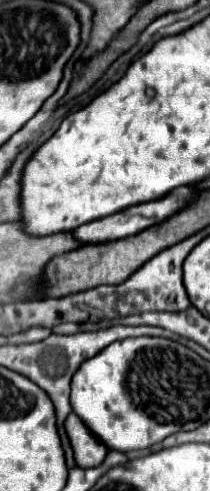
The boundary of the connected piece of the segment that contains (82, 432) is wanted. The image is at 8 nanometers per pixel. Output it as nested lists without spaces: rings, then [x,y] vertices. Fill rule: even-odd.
[[[74,412],[68,414],[64,428],[66,428],[66,434],[68,434],[70,446],[74,450],[74,460],[80,468],[98,466],[104,460],[108,448],[92,436],[92,432],[84,426],[84,422]]]

